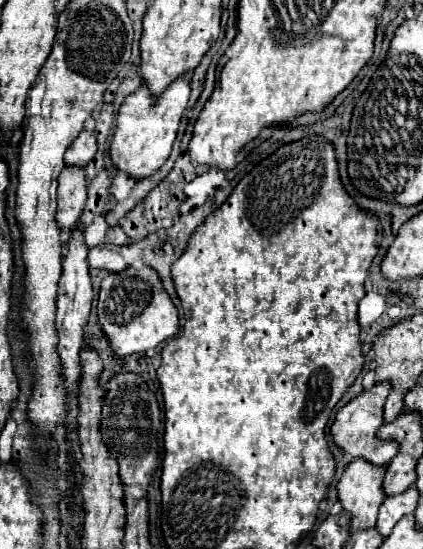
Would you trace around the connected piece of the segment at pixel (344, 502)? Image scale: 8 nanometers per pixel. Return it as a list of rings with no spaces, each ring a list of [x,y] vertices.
[[[363,458],[353,460],[337,482],[337,500],[351,514],[349,532],[373,528],[385,494],[381,490],[383,468],[367,466]]]

